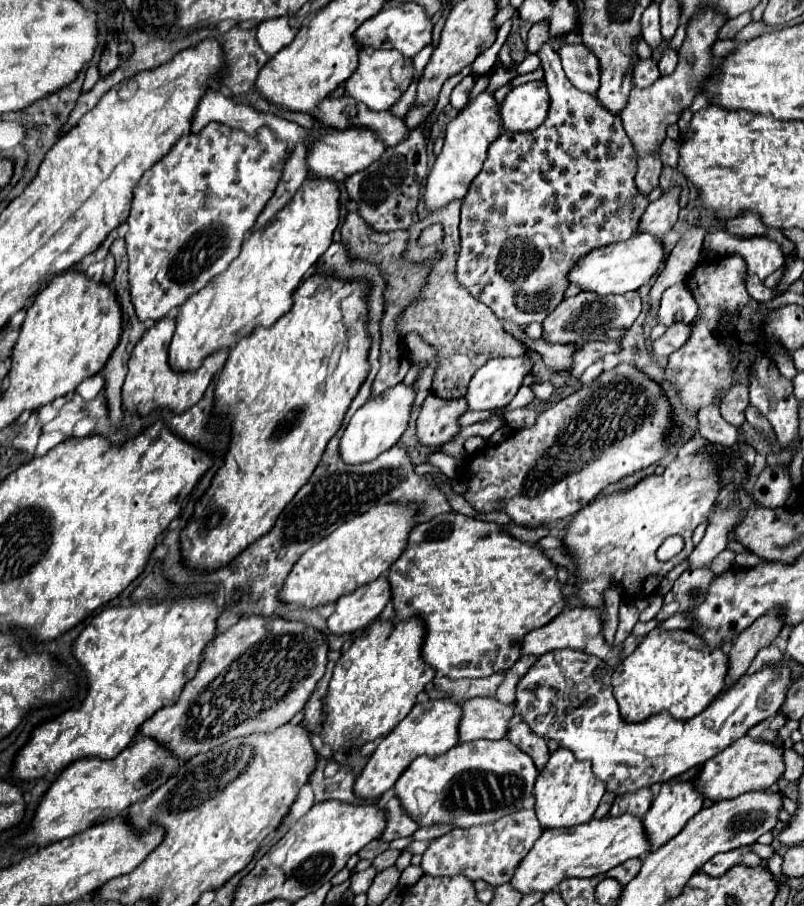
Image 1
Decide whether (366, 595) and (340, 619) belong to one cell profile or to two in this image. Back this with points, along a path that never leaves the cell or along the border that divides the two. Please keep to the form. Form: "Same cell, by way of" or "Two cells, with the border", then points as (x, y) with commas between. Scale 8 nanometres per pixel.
Same cell, by way of (359, 606)

